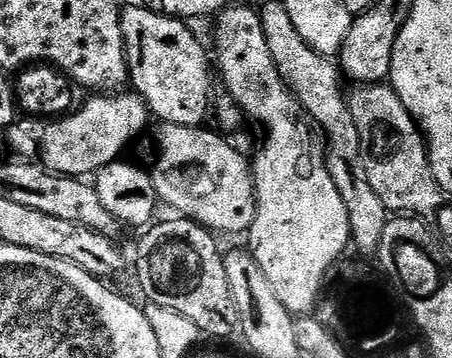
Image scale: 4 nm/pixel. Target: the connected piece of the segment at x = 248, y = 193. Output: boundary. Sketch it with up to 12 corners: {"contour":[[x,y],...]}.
{"contour":[[160,125],[158,201],[216,235],[255,219],[252,163],[203,126]]}

